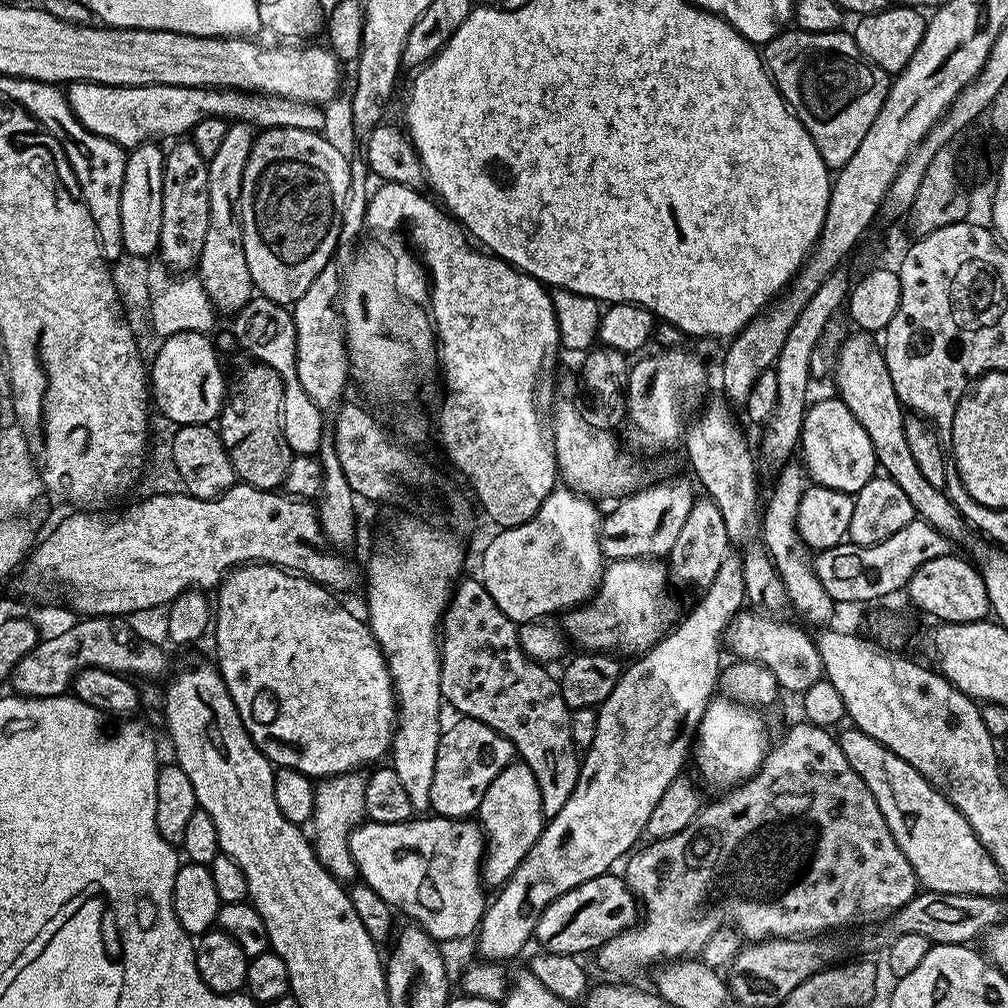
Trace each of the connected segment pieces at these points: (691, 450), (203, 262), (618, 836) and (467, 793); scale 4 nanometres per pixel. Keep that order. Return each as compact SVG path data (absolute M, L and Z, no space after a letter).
M717 398L717 400L712 400L709 402L708 405L705 406L704 409L701 410L700 416L696 416L687 421L684 435L682 437L682 449L684 448L684 452L688 455L688 464L690 467L696 471L695 479L698 481L700 479L700 484L702 487L705 488L707 499L714 501L714 503L718 506L718 510L722 510L722 522L726 522L726 534L728 535L729 541L733 545L736 544L748 544L751 542L752 539L757 539L760 536L760 517L761 515L758 513L758 509L761 507L762 498L758 496L758 488L756 486L756 464L752 461L752 452L748 449L748 440L746 437L740 433L740 428L736 425L736 420L732 417L733 409L729 407L727 403L723 399Z
M229 123L226 130L226 138L222 138L222 146L218 146L218 154L214 154L214 158L208 161L208 173L210 174L210 226L206 226L206 242L202 246L198 277L201 283L204 284L206 294L212 300L215 311L220 314L222 312L236 314L254 296L250 270L246 270L244 235L240 225L240 210L238 207L242 198L242 174L246 170L246 162L250 156L253 139L254 128L251 123Z
M729 554L722 566L718 566L714 582L710 582L710 586L703 589L699 596L700 601L689 610L688 617L680 625L677 623L671 630L665 631L647 652L637 655L633 659L636 661L621 671L614 690L610 690L610 698L599 705L596 714L598 730L594 730L594 742L590 742L583 753L578 782L570 798L562 810L545 823L530 854L526 854L518 870L514 870L512 877L485 907L478 929L480 952L484 955L481 957L485 961L509 962L514 959L527 946L528 940L530 944L542 910L546 910L554 898L566 894L582 882L590 882L590 878L609 875L615 869L612 867L616 863L619 865L641 843L640 835L645 835L650 814L654 814L654 806L658 806L658 798L662 798L662 794L666 794L666 786L681 775L680 767L688 756L688 747L694 744L702 714L718 688L722 637L733 617L746 604L741 557Z
M457 719L453 728L443 729L438 742L438 758L434 758L434 783L430 785L431 811L437 816L468 818L479 813L482 794L498 778L503 768L513 763L512 743L490 726L477 720Z

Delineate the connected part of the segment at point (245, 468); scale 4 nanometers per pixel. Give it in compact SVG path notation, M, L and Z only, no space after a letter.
M250 364L237 378L236 385L227 389L218 417L218 431L236 471L237 481L255 488L276 490L283 485L294 455L283 436L283 379L269 365Z

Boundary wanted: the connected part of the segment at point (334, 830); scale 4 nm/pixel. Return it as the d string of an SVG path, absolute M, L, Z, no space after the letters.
M359 771L344 772L323 779L315 787L312 826L315 826L316 832L312 834L313 848L324 868L341 882L353 881L358 874L350 854L348 838L352 829L365 819L365 782L365 775Z

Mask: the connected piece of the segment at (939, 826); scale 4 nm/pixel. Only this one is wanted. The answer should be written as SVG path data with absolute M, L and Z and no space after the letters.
M848 726L844 733L839 733L840 749L846 754L846 762L854 766L854 774L866 782L870 794L874 794L874 802L878 802L878 810L882 810L882 818L886 818L886 826L890 826L890 834L894 834L894 842L898 842L898 850L906 854L906 862L914 866L917 885L929 892L942 894L982 894L999 897L1000 891L1006 888L1006 881L994 866L994 858L986 854L982 842L974 834L970 822L954 807L939 787L927 780L910 762L898 758L894 750L882 746L882 742L874 742L870 734L862 734L854 726Z

